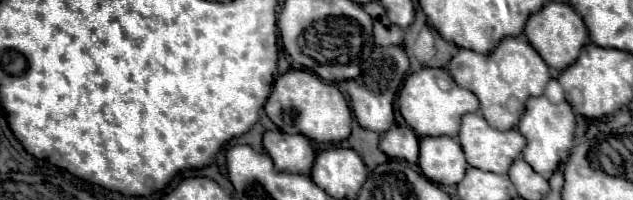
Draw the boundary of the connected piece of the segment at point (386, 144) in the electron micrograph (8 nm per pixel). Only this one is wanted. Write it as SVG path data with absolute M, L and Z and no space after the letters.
M395 125L381 135L379 149L387 157L397 157L415 163L419 157L419 137L409 125Z

